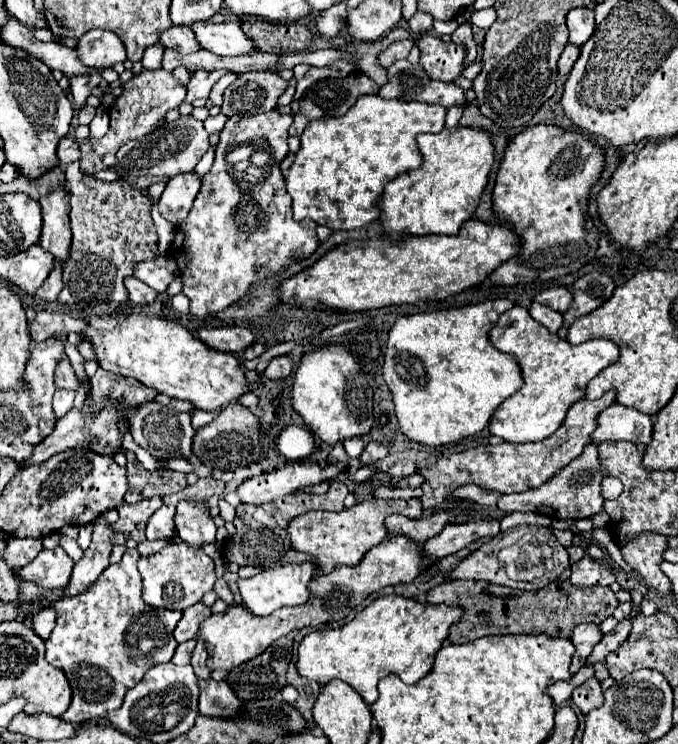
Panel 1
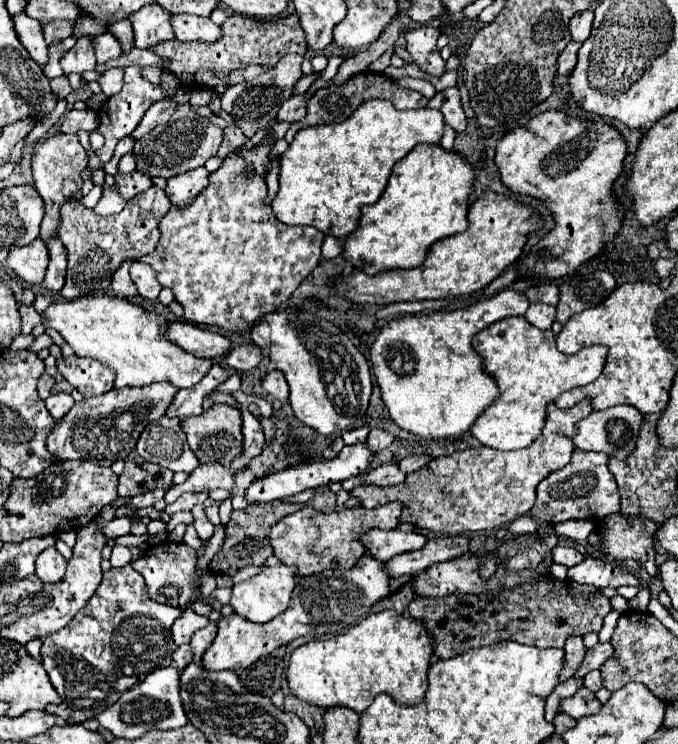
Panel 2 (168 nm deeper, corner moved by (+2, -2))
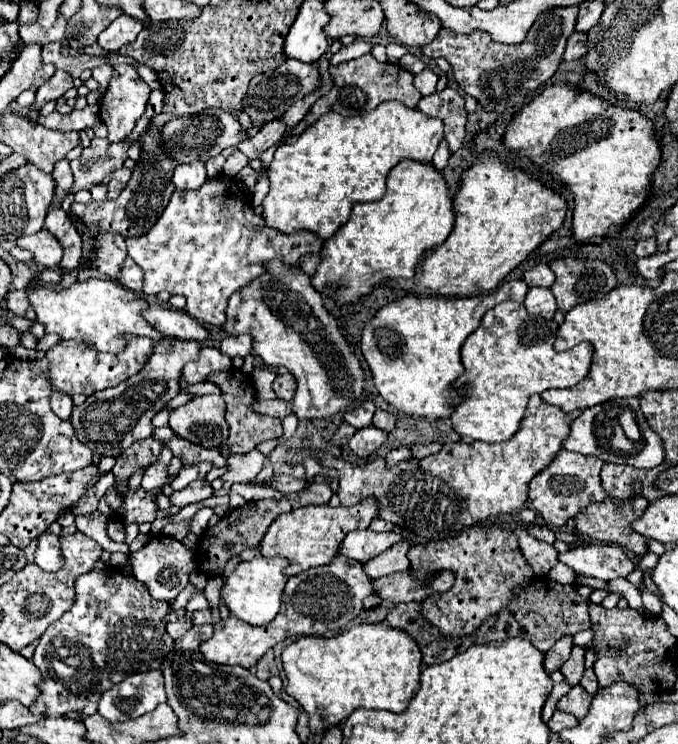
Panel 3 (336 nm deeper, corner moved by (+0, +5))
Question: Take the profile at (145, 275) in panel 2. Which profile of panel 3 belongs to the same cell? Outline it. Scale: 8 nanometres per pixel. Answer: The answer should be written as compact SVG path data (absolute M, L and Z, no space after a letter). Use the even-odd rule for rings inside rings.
M127 261L123 263L123 271L121 271L121 285L131 289L131 291L141 291L143 289L143 271L137 263L131 263L127 267Z

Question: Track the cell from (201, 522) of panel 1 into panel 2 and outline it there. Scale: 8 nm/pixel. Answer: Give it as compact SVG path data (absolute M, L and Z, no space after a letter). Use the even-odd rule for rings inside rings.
M187 492L187 494L181 494L173 504L167 504L165 512L167 514L175 514L177 510L191 510L197 502L201 502L201 496L193 494L193 492Z

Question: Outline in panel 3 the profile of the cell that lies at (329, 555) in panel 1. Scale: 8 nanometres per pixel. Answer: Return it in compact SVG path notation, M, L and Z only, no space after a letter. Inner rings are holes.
M367 497L355 507L307 505L303 509L283 513L267 529L267 533L261 541L261 555L289 559L289 567L285 569L287 577L307 571L311 567L327 565L339 555L339 543L343 543L345 535L355 529L367 529L371 525L371 521L377 517L377 513L379 513L379 507L377 507L375 497Z

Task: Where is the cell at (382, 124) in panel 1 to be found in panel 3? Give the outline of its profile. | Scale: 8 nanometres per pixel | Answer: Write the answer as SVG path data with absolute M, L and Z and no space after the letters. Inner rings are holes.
M383 101L371 113L357 117L343 117L337 113L327 113L319 117L305 133L279 145L275 157L269 165L269 193L263 199L263 217L269 227L283 233L307 229L315 231L321 239L329 239L335 231L347 223L351 209L359 201L379 201L385 195L387 173L405 157L417 161L431 161L443 139L443 121L421 113L419 109L403 107L397 101Z

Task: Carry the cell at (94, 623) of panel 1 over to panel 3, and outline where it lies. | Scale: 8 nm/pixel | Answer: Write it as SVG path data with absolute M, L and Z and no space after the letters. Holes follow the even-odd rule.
M117 567L97 569L75 581L77 601L71 611L53 623L37 643L33 661L43 669L47 687L29 709L35 715L95 715L99 695L121 683L127 675L159 669L173 649L165 631L165 615L171 603L155 601L145 583L123 575Z

